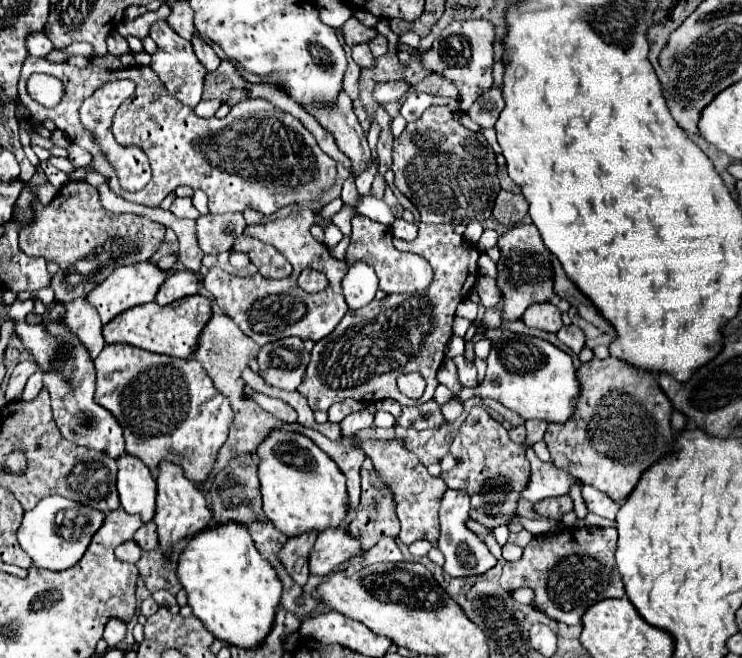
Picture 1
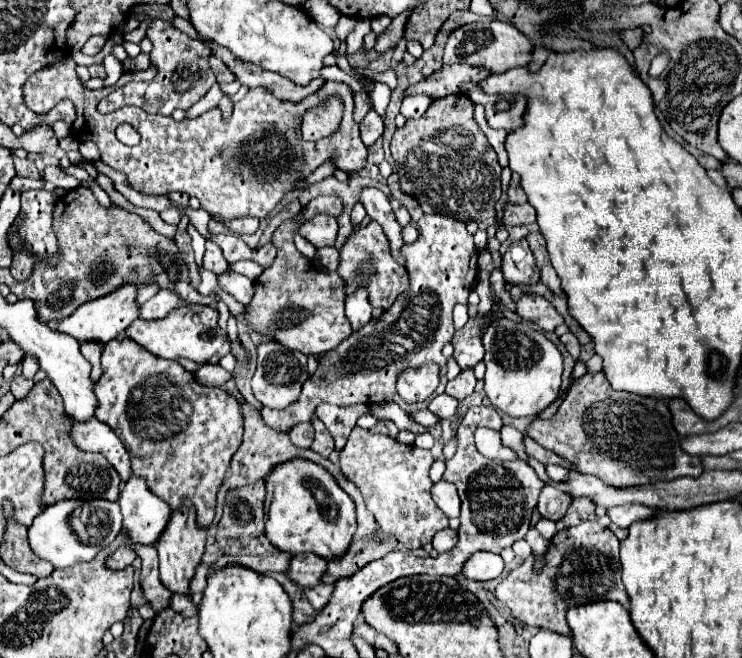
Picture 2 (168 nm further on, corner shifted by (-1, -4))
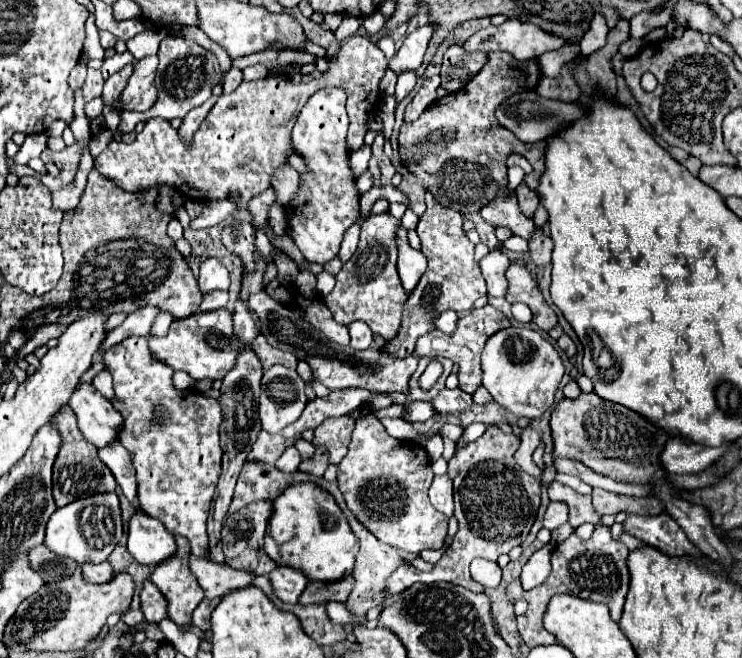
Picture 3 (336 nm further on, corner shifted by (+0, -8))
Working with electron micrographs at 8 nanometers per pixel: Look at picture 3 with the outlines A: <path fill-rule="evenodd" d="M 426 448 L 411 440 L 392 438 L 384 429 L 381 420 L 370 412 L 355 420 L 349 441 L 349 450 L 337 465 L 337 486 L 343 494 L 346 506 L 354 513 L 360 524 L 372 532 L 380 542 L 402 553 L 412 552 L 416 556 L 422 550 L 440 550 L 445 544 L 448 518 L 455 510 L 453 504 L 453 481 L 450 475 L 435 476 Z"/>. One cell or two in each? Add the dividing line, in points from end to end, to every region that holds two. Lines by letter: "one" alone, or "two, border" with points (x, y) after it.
A: two, border (434, 475), (428, 488), (428, 499), (448, 517)

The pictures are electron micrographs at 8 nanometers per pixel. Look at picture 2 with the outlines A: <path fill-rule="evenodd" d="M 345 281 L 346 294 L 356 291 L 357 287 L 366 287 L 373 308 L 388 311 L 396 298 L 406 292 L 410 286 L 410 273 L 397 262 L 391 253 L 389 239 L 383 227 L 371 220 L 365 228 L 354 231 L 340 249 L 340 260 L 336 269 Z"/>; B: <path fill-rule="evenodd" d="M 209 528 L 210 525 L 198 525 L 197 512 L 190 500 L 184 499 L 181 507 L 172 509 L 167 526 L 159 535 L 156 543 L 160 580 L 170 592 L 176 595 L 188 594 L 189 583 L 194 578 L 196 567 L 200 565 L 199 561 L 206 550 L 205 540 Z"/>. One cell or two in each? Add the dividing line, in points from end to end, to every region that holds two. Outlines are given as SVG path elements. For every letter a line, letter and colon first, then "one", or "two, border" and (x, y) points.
A: one
B: one

